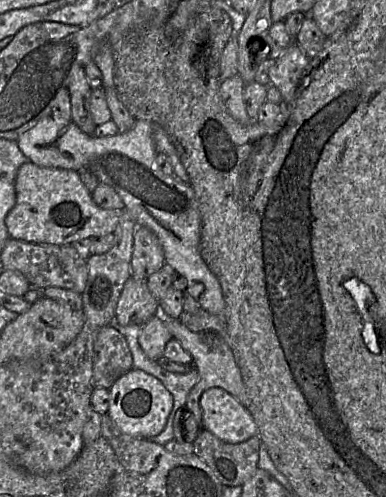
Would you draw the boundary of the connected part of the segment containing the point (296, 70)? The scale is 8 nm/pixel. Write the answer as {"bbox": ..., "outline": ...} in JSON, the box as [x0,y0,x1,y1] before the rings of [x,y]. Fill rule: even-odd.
{"bbox":[269,41,310,104],"outline":[[[293,41],[269,68],[270,84],[280,91],[283,104],[289,104],[294,98],[300,76],[309,62],[310,58]]]}

